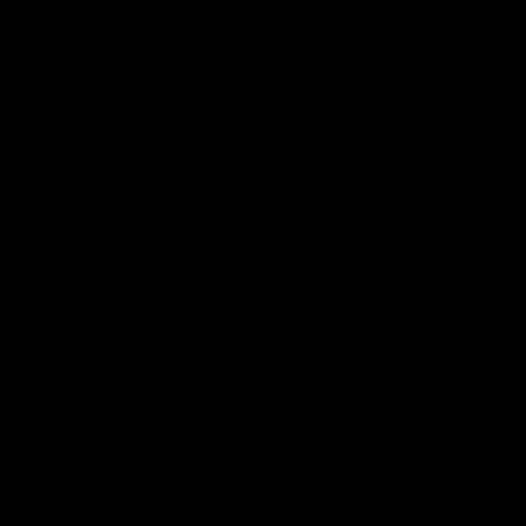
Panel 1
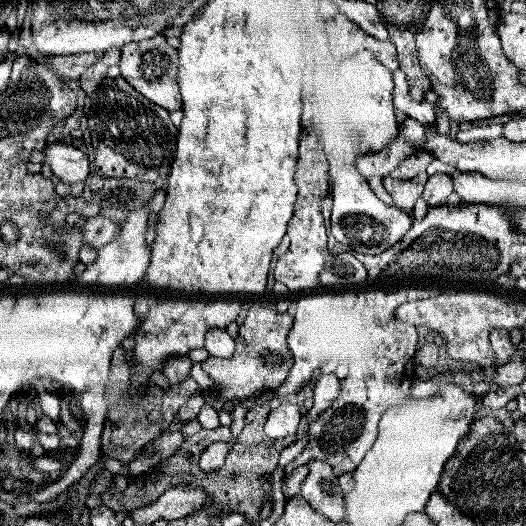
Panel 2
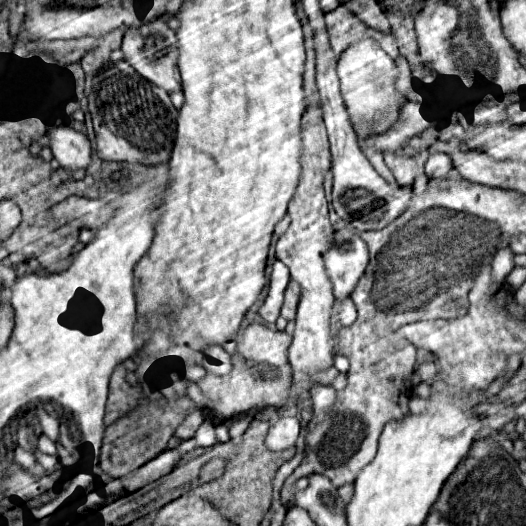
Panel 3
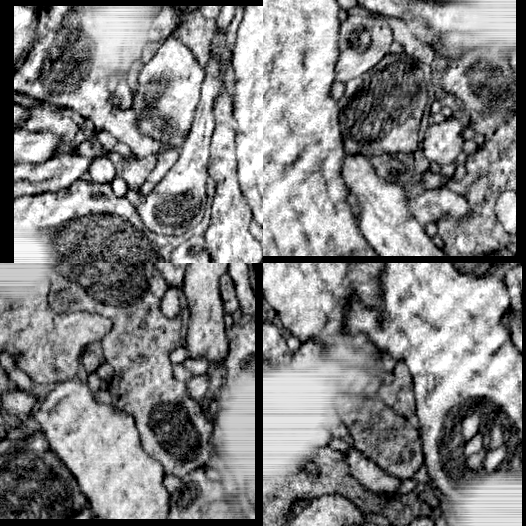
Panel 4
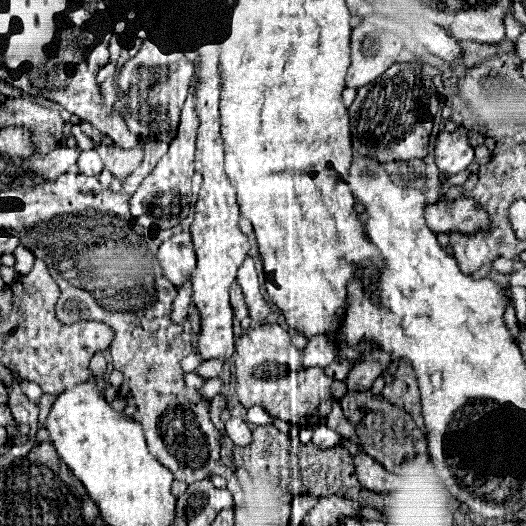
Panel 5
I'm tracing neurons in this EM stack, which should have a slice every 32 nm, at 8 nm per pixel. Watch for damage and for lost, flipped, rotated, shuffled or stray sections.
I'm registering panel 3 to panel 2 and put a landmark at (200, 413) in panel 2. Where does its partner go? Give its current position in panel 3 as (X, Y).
(199, 430)

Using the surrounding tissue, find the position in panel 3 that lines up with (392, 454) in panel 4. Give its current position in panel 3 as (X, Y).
(129, 455)

